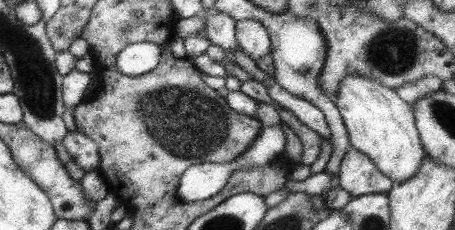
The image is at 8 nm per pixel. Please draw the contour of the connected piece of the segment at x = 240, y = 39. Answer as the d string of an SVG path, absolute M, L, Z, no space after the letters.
M251 18L235 21L235 39L242 52L248 54L252 61L269 54L271 44L266 29Z

